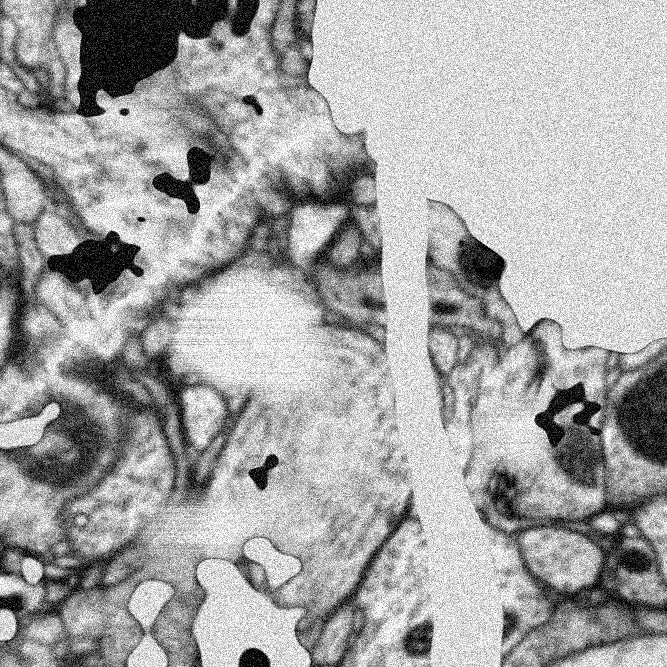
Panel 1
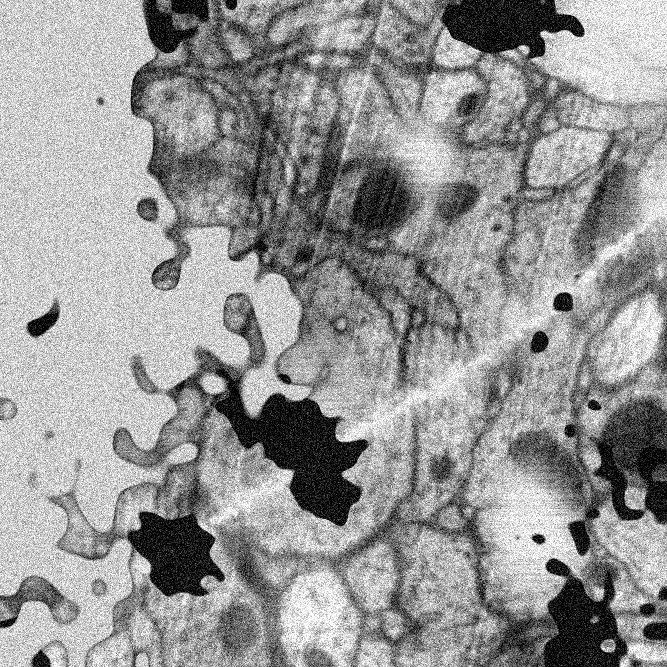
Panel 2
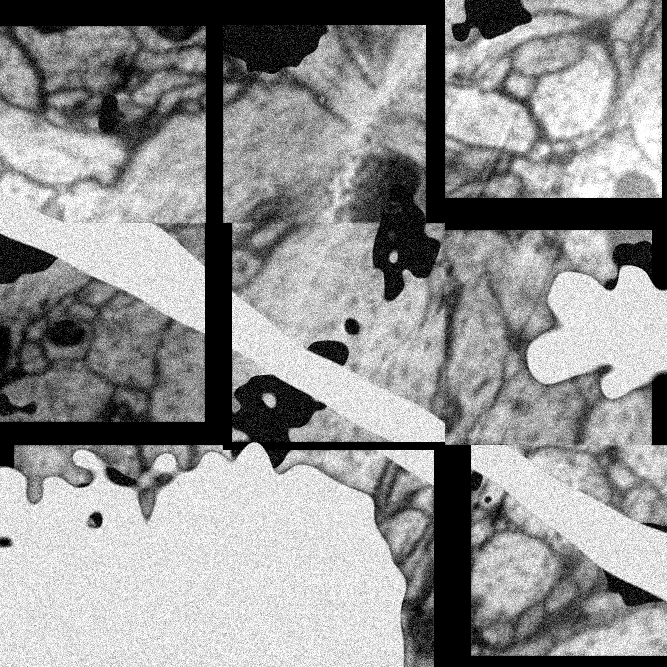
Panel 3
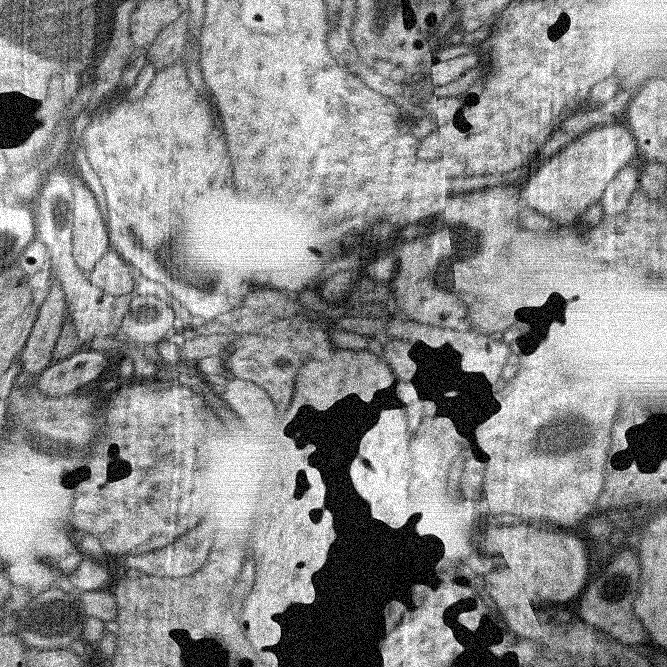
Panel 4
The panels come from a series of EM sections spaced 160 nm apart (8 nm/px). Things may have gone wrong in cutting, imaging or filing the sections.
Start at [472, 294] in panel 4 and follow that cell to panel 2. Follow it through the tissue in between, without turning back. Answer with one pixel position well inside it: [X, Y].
[461, 223]

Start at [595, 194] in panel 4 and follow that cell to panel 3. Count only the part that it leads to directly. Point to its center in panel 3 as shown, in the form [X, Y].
[566, 104]

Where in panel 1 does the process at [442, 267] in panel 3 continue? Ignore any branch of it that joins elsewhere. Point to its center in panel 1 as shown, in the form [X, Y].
[506, 369]

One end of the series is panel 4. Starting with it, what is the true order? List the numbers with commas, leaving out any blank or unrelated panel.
4, 1, 2, 3

